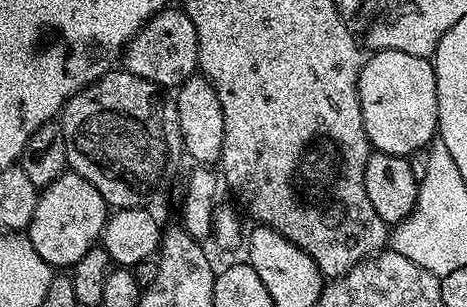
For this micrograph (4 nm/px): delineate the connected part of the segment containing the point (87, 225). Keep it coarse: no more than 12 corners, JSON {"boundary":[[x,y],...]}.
{"boundary":[[67,170],[40,189],[27,235],[69,270],[100,241],[110,207]]}

